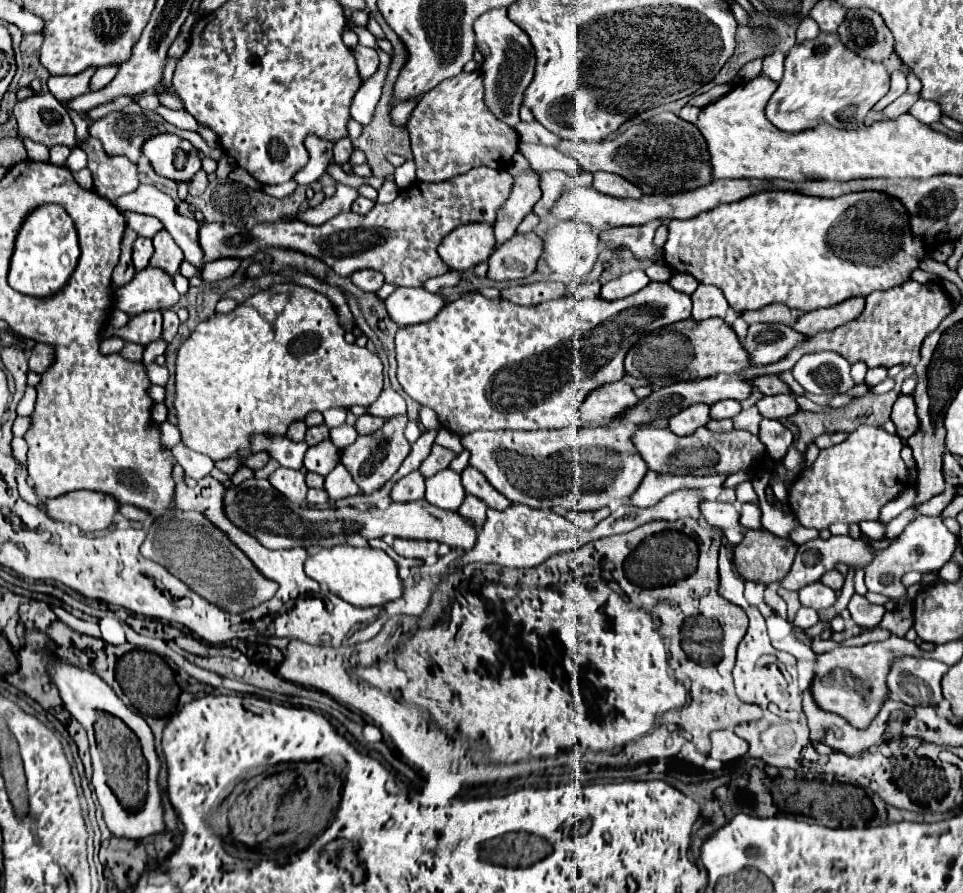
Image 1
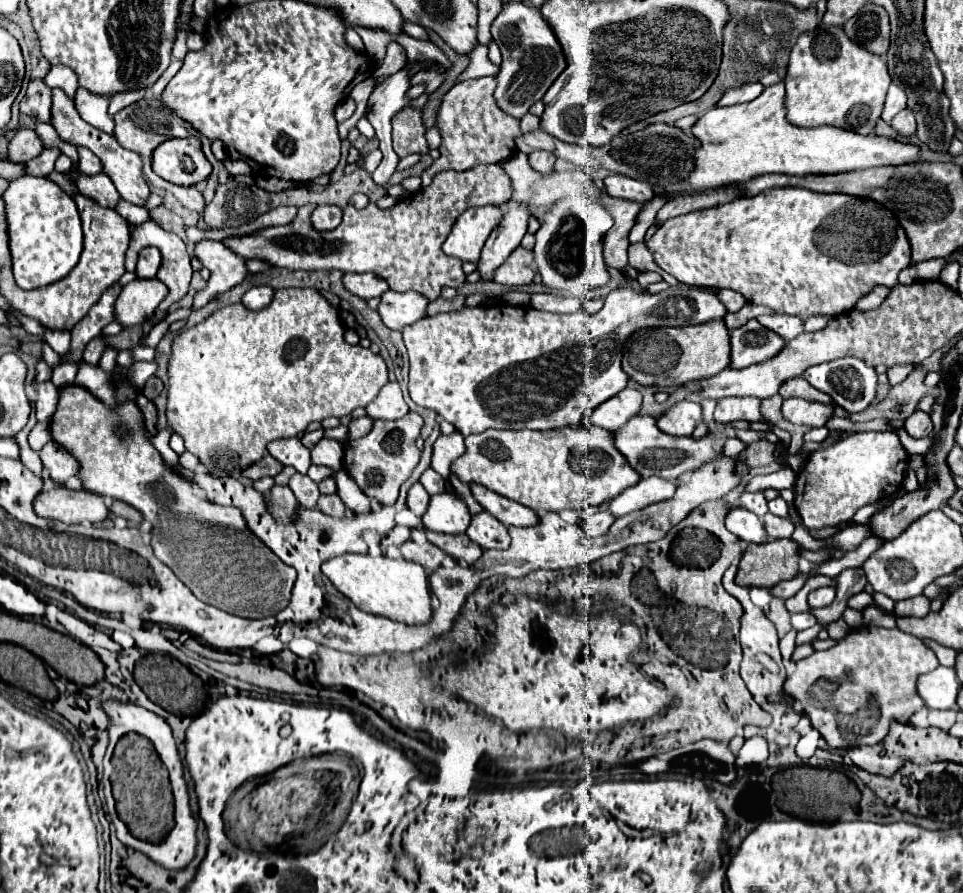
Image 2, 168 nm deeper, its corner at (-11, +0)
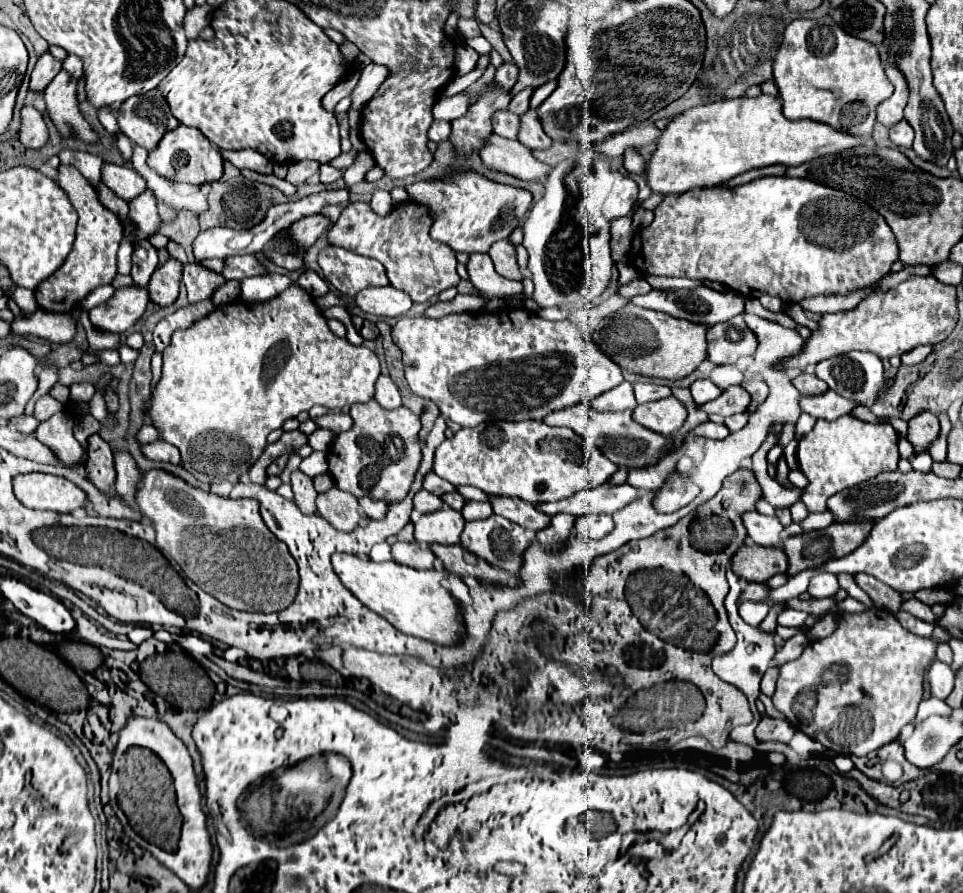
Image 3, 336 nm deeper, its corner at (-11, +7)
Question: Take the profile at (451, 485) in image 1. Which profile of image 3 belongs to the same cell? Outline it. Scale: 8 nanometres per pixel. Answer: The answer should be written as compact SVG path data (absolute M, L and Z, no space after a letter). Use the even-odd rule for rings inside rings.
M444 505L444 509L426 513L418 521L414 521L414 537L418 543L428 543L428 545L430 543L458 543L464 523L466 519L462 517L460 511Z

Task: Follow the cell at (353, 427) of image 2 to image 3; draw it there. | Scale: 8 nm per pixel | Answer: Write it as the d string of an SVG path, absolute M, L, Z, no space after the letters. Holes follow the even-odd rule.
M328 413L328 415L318 417L318 419L314 419L314 421L318 423L318 427L324 427L324 429L332 431L334 435L344 433L344 431L352 429L352 425L354 425L352 417L346 415L346 413Z

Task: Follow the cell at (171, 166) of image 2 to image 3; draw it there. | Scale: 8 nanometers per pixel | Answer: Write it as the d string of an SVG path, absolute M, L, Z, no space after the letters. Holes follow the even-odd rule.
M180 125L174 131L168 131L158 147L154 151L150 151L148 155L148 165L160 173L166 179L178 181L178 183L190 183L190 185L202 185L202 183L210 183L222 177L222 155L220 151L210 147L210 141L206 137L202 137L202 133L198 133L198 129L190 129Z

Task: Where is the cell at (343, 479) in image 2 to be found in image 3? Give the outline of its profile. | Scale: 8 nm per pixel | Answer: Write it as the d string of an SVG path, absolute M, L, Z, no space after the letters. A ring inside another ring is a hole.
M360 497L358 503L360 503L362 511L370 519L382 519L386 515L386 509L388 509L388 503L386 501L376 501L376 499L370 499L370 497Z

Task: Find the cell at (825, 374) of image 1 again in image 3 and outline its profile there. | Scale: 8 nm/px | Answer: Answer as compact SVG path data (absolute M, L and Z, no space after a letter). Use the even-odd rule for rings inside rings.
M850 351L840 357L830 357L824 359L816 365L816 377L826 381L832 391L842 395L844 399L858 403L858 405L874 405L874 401L880 397L880 391L884 387L884 369L882 369L882 359L874 353L866 351Z

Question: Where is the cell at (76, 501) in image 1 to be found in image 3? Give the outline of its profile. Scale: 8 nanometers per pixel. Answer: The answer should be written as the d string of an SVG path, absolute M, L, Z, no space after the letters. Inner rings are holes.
M46 473L18 475L14 479L14 495L30 509L48 509L58 513L72 513L88 501L86 493L78 485Z

